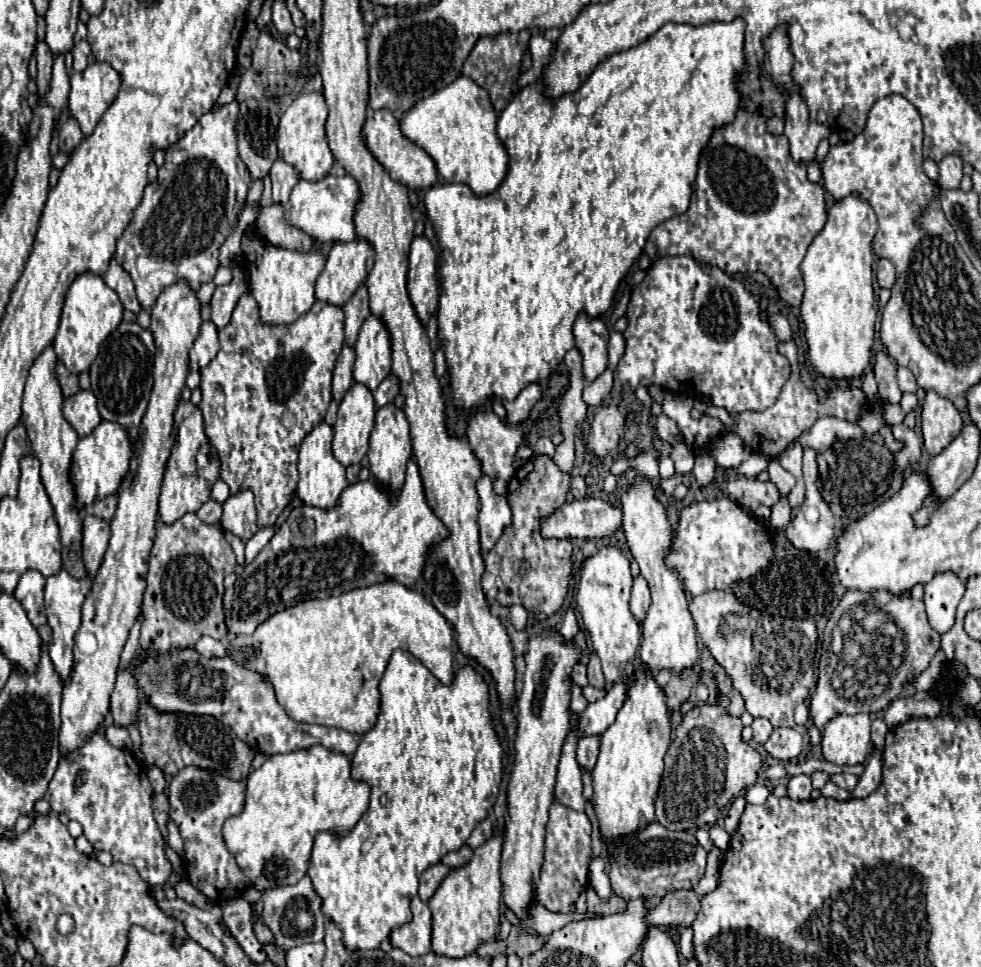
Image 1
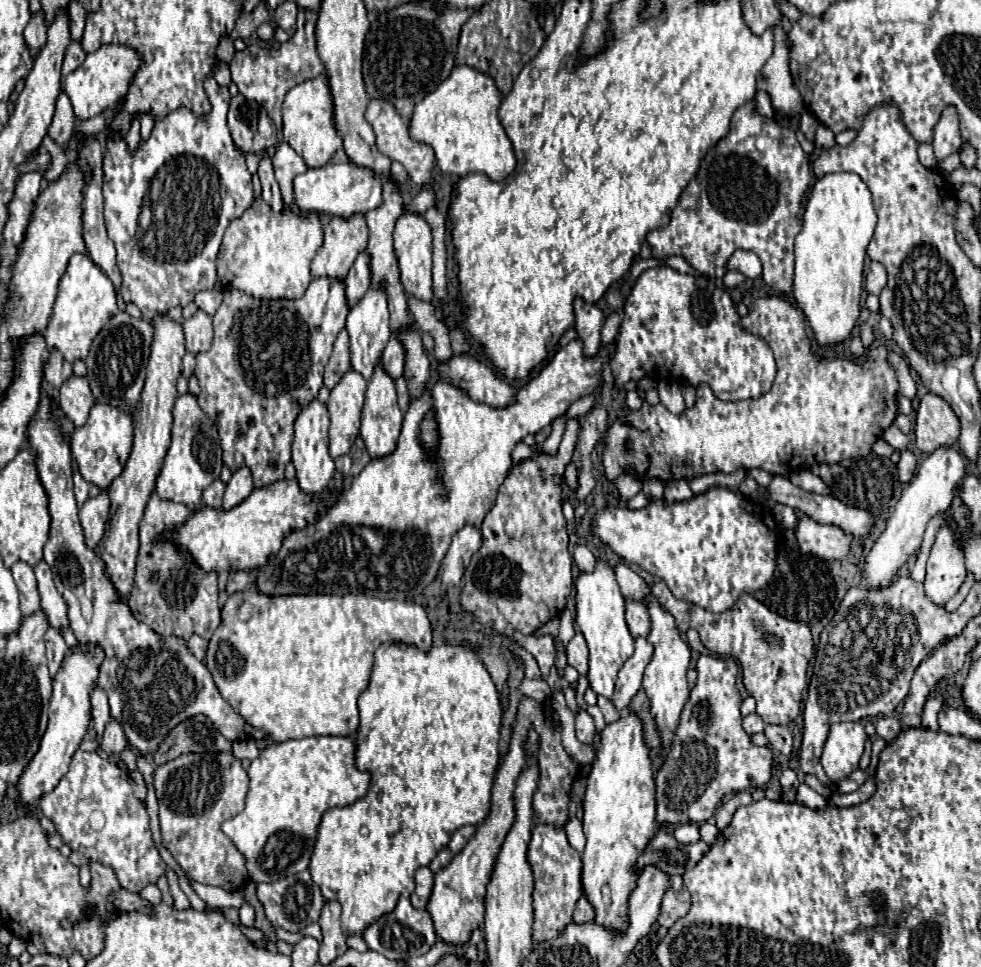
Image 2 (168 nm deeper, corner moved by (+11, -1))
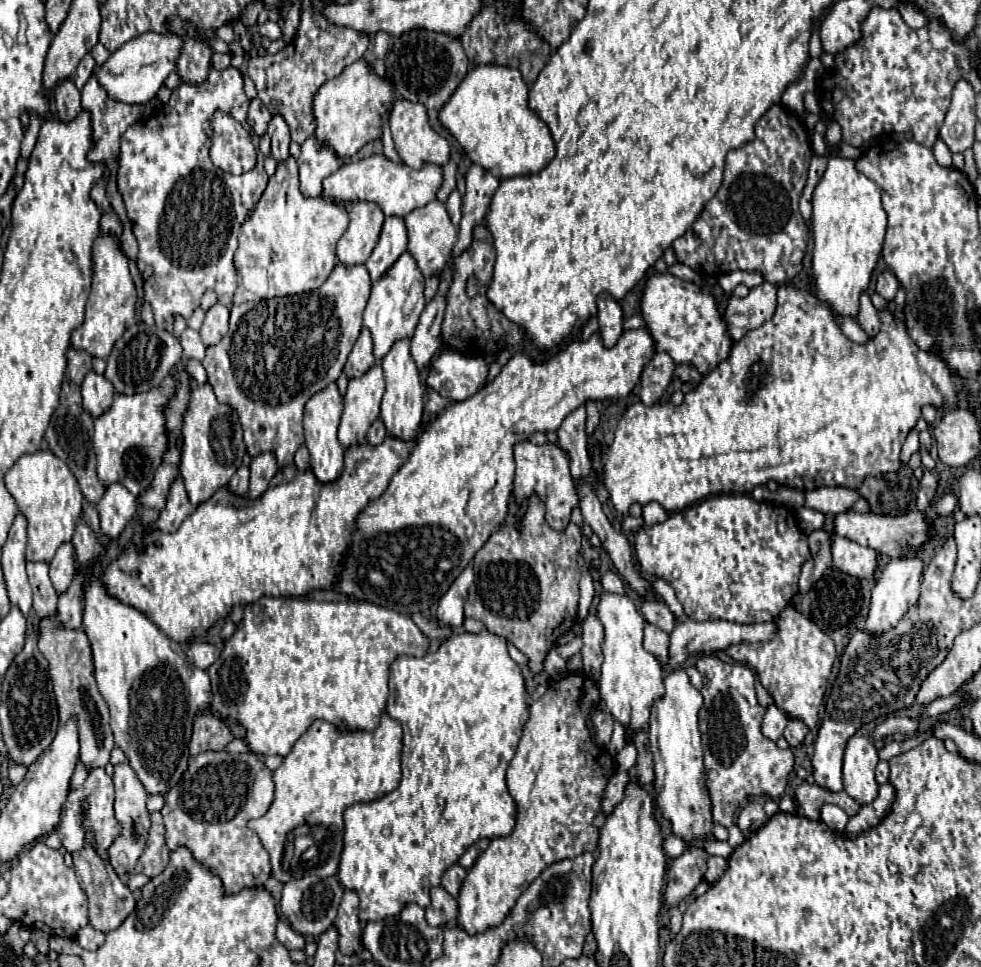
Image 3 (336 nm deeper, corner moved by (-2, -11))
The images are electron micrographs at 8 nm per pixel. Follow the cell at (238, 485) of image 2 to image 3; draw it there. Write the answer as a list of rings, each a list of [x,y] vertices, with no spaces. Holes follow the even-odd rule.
[[[261,453],[251,461],[251,485],[249,485],[249,497],[257,499],[267,487],[271,477],[277,473],[277,459],[273,453]]]

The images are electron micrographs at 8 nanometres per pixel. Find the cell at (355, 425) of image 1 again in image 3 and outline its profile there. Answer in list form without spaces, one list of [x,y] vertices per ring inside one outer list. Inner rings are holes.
[[[379,363],[373,365],[365,375],[349,379],[345,393],[345,409],[337,431],[337,437],[343,447],[351,447],[365,441],[367,429],[377,419],[383,393],[385,377]]]

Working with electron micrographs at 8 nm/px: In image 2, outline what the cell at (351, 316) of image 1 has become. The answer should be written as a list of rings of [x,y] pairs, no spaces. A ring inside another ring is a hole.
[[[366,253],[358,255],[350,273],[344,279],[344,285],[346,285],[348,307],[352,307],[352,305],[356,305],[356,301],[360,301],[360,297],[364,297],[364,293],[370,287],[370,269],[368,269],[368,255]]]

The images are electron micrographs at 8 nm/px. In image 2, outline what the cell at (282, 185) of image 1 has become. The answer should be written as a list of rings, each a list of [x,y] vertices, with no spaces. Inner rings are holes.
[[[278,143],[276,145],[276,153],[272,155],[272,165],[274,165],[274,175],[276,181],[280,185],[280,193],[282,193],[282,201],[286,207],[294,205],[294,197],[292,197],[292,179],[300,173],[306,171],[306,165],[302,161],[302,157],[288,145],[288,143]]]

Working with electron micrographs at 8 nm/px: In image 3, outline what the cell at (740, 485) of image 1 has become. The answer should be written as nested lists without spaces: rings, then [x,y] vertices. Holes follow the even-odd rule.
[[[845,511],[835,517],[835,533],[841,537],[847,537],[859,545],[871,547],[881,555],[889,555],[891,559],[897,557],[915,557],[919,549],[925,547],[929,541],[929,521],[925,513],[913,511],[901,517],[885,517],[885,515],[875,515],[875,513],[855,513],[855,511]]]

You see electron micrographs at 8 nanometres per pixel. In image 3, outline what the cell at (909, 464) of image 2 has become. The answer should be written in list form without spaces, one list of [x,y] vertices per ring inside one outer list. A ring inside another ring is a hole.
[[[925,469],[925,475],[921,479],[919,493],[917,493],[917,509],[919,511],[925,511],[933,503],[933,499],[937,499],[937,487],[939,487],[937,477],[929,469]]]

